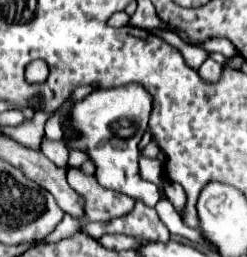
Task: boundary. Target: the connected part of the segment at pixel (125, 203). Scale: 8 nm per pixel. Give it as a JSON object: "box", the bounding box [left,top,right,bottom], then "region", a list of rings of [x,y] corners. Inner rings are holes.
{"box":[68,168,134,222],"region":[[[68,168],[68,184],[82,196],[84,214],[90,222],[108,222],[134,208],[132,198],[100,186],[96,176],[84,174],[80,168]]]}

